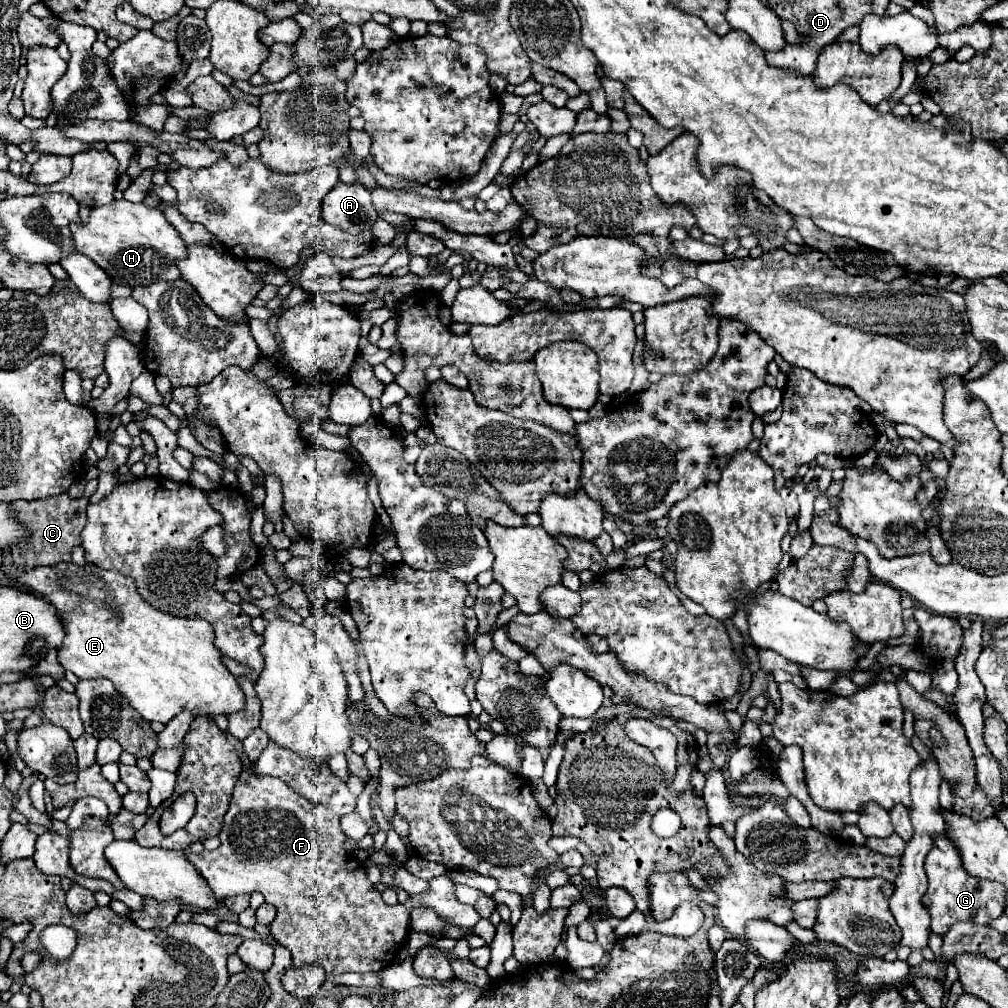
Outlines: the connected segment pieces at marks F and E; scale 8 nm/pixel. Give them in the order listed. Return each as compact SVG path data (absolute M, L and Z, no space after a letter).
M238 777L219 837L222 845L216 851L192 853L190 849L184 849L182 853L196 867L202 879L206 879L216 899L222 901L224 897L238 893L258 891L266 897L266 903L276 907L278 915L272 921L270 933L280 945L290 949L292 967L296 969L316 963L332 977L342 973L378 973L382 967L390 965L400 951L408 935L408 911L414 907L430 907L440 919L446 919L456 927L474 927L480 921L480 915L470 905L456 901L454 883L448 875L434 877L432 887L418 897L410 895L406 905L386 905L368 881L364 865L344 851L342 845L348 837L340 829L340 815L332 813L324 805L310 803L276 777Z
M58 563L52 567L34 567L22 571L16 577L16 583L30 589L34 595L40 595L58 609L58 617L66 631L66 639L58 649L60 665L80 679L110 679L146 721L168 723L182 709L190 709L196 715L228 715L244 707L244 693L238 687L236 677L222 665L222 653L212 643L212 625L204 619L188 619L154 609L138 593L130 577L118 571L104 571L96 565L80 567L76 563Z

